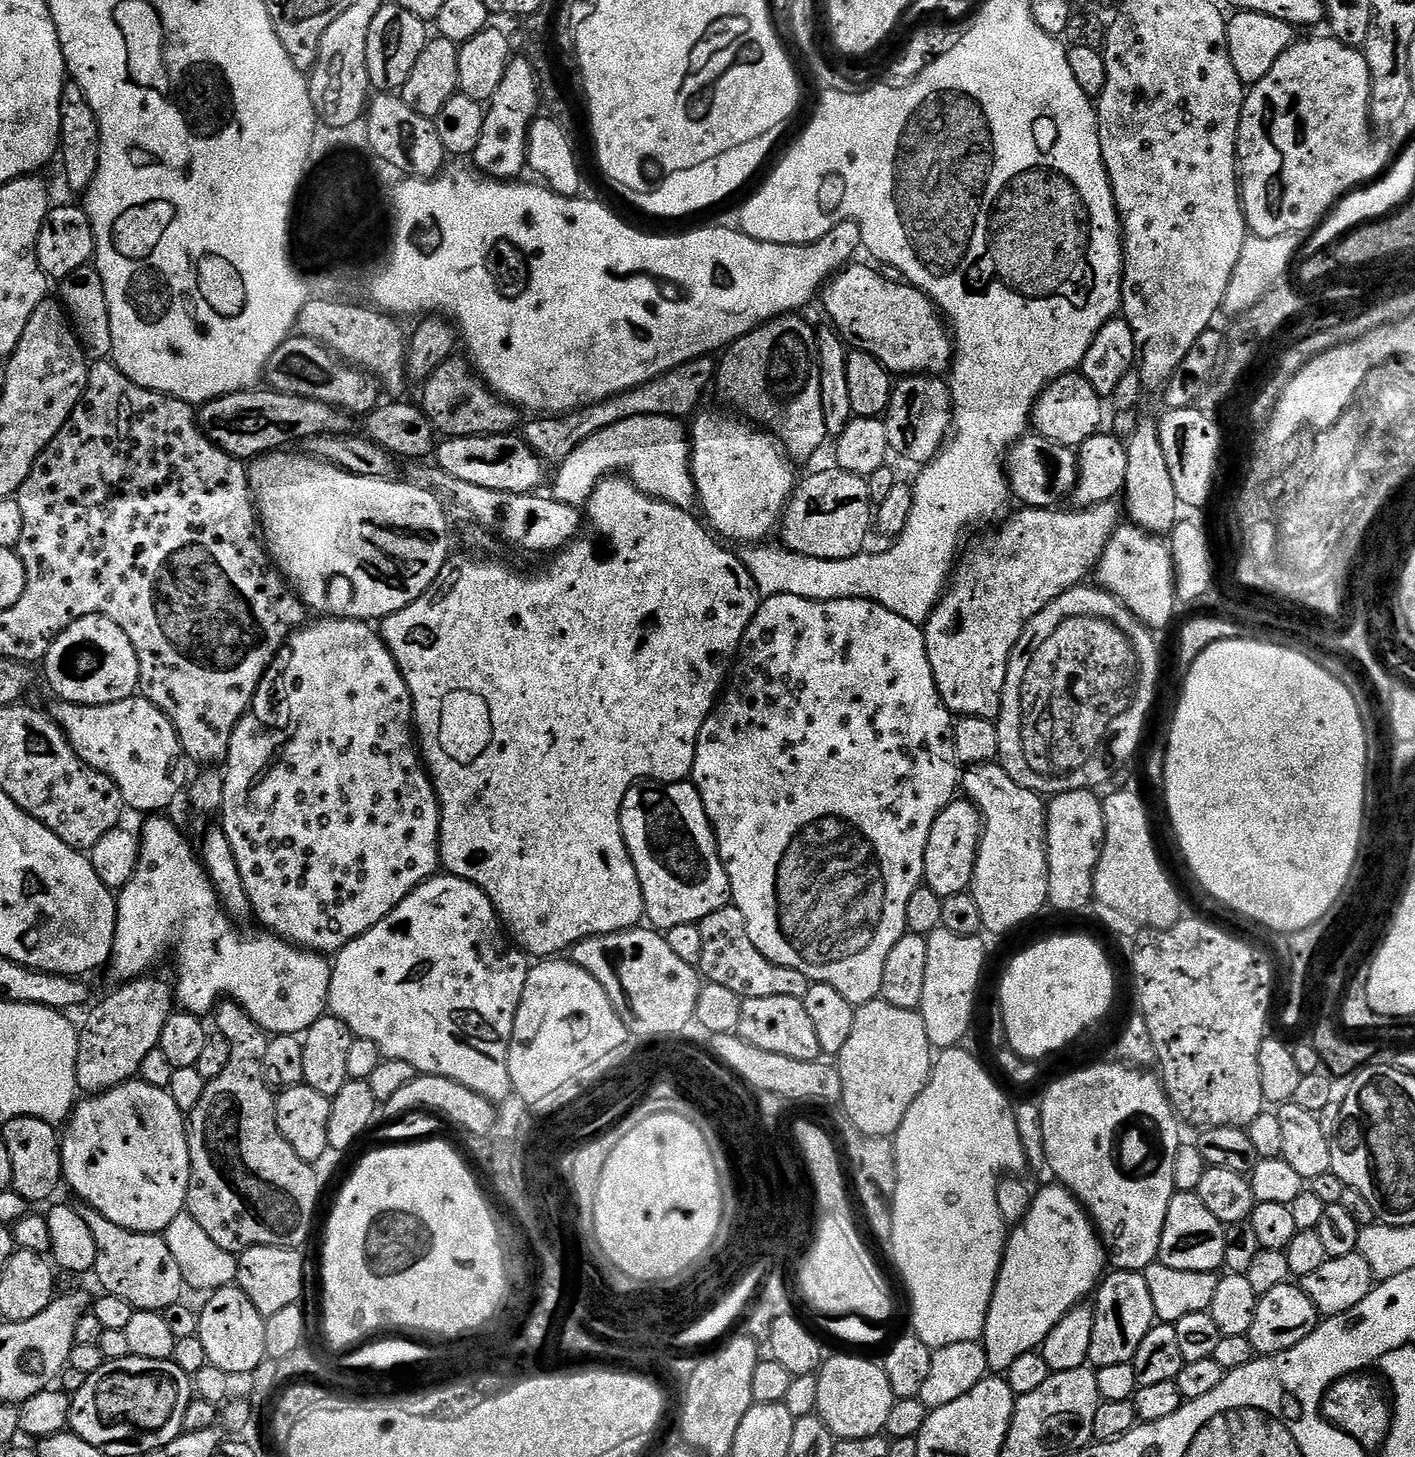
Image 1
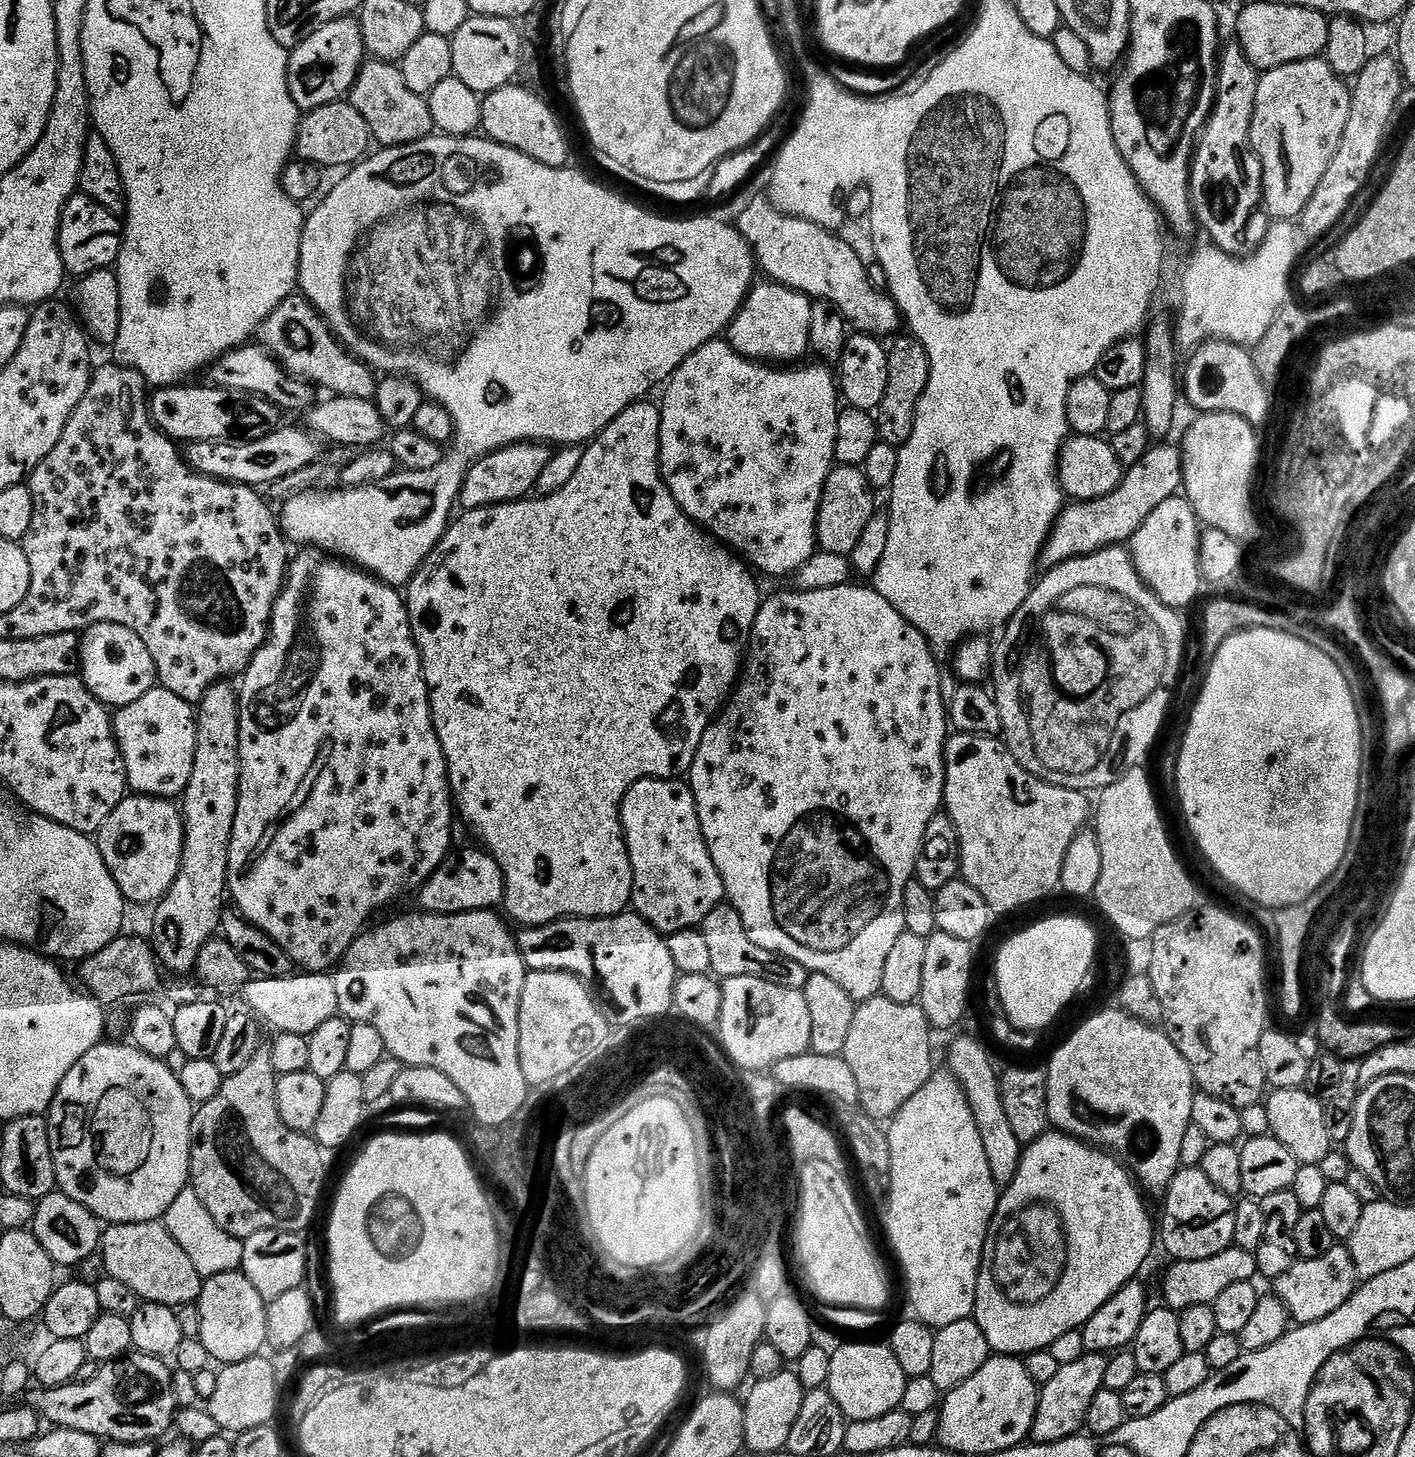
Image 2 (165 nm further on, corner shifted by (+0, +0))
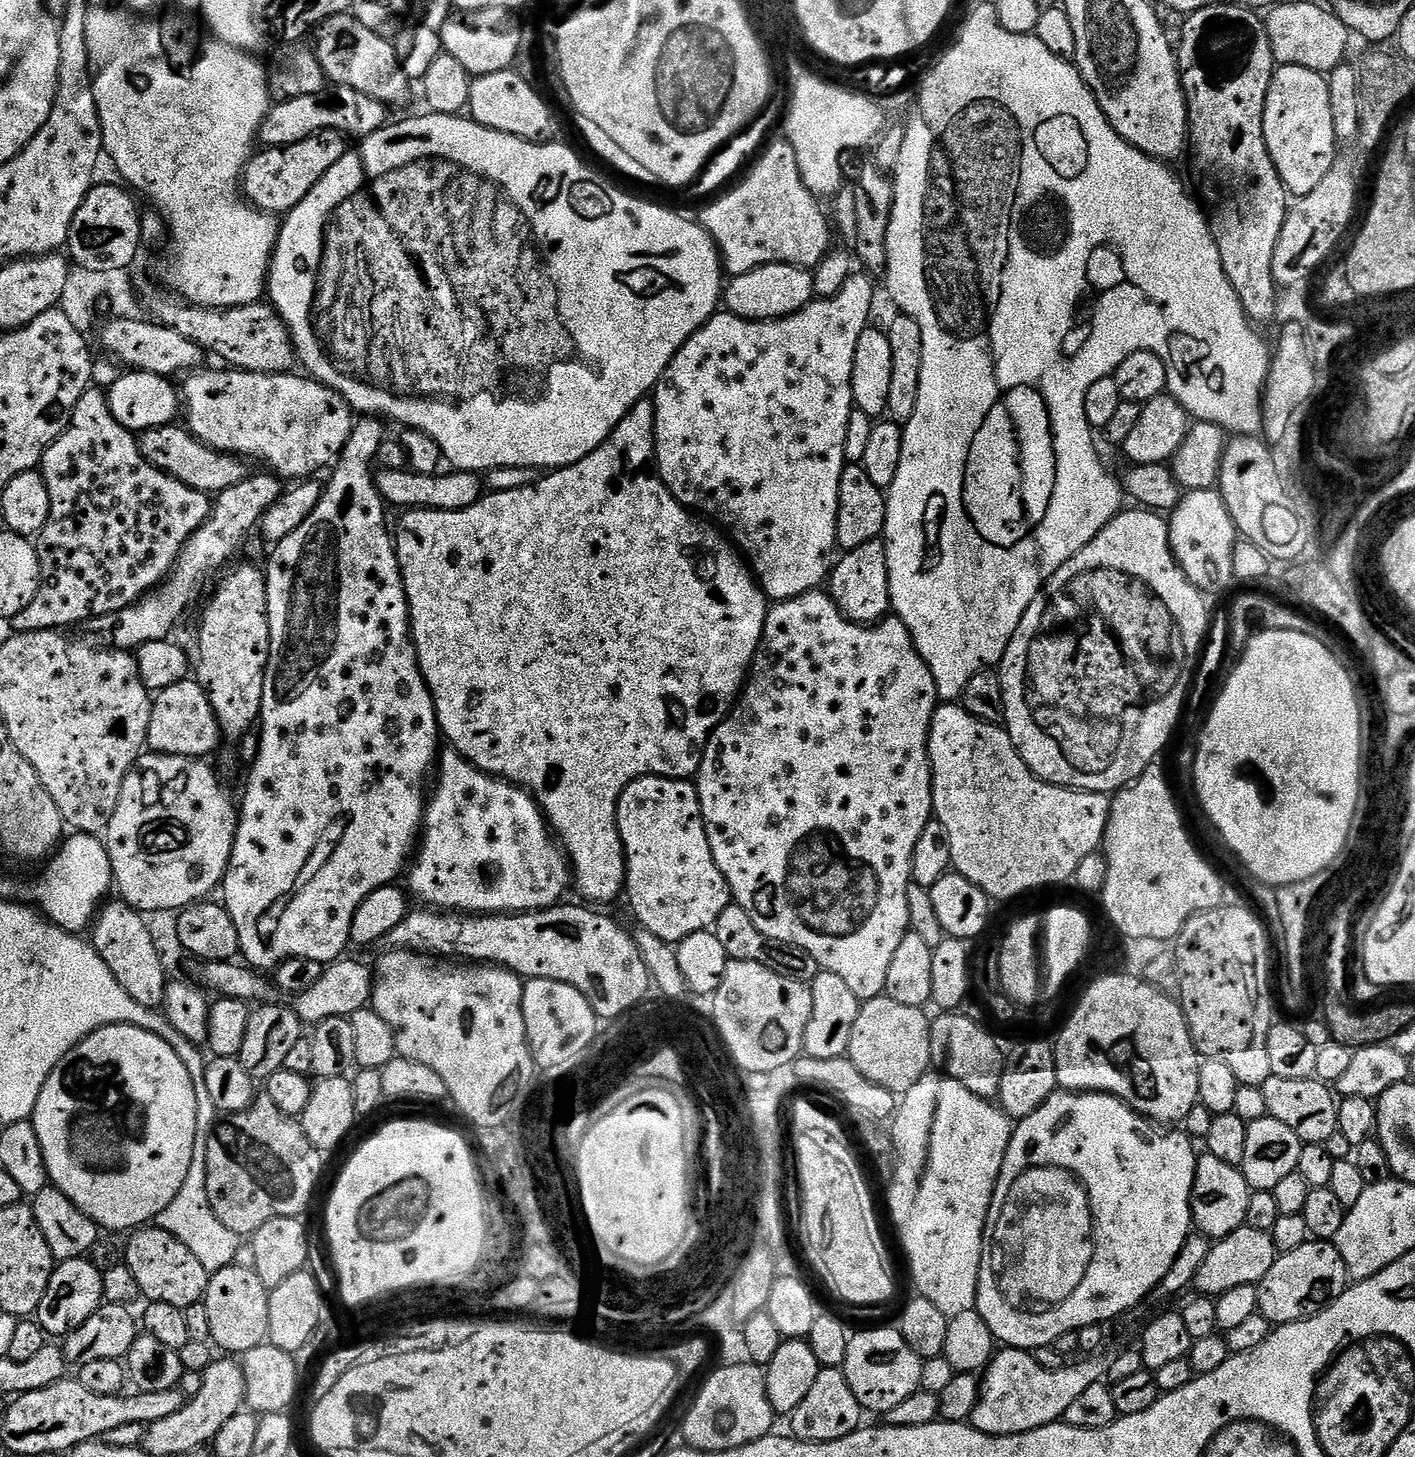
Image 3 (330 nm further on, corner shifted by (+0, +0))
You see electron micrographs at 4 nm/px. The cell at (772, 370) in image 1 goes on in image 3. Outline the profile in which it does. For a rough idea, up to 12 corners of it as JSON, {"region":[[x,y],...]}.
{"region":[[771,264],[731,277],[727,311],[780,320],[812,303],[812,272]]}

